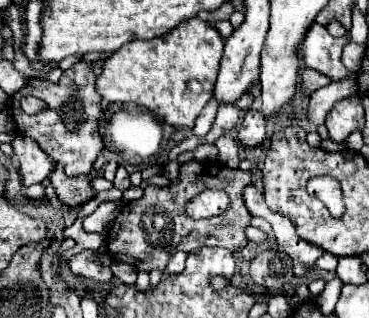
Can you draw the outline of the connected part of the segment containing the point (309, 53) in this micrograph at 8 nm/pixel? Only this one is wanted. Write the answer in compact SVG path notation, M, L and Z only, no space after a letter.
M314 23L300 47L304 55L304 63L310 69L320 71L322 75L330 77L332 81L348 79L352 73L340 61L342 47L348 43L348 37L332 37L326 27Z

